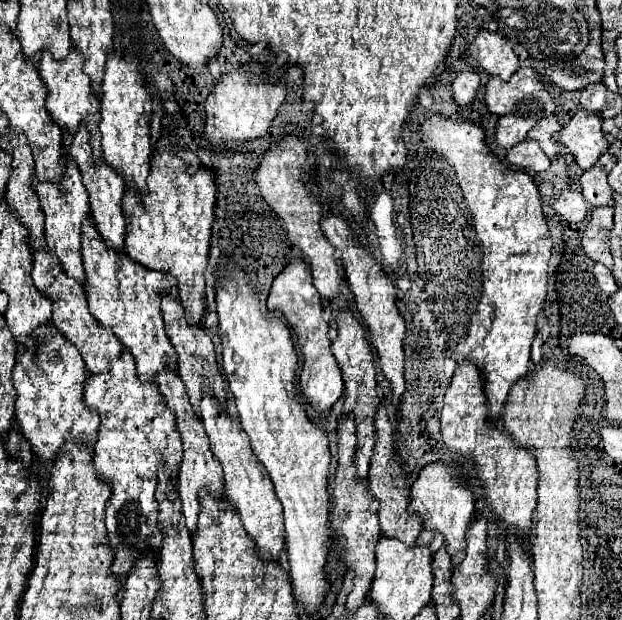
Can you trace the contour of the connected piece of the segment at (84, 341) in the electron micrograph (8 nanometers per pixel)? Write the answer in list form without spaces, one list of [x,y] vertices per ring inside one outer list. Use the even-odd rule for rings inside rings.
[[[41,248],[33,254],[31,276],[33,276],[35,286],[51,298],[51,302],[53,302],[51,320],[57,326],[57,330],[79,348],[79,352],[87,364],[87,370],[93,374],[107,372],[111,368],[111,362],[115,362],[121,356],[123,344],[115,338],[115,334],[111,330],[107,330],[107,328],[99,326],[99,322],[95,322],[95,318],[91,316],[91,312],[87,308],[83,286],[65,274],[59,258],[55,258],[55,254],[51,254],[47,248]]]

